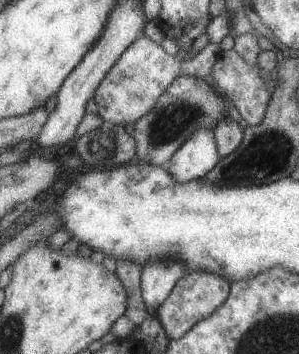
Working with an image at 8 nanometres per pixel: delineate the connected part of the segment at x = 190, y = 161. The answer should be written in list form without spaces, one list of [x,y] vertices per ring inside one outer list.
[[[197,128],[164,165],[174,181],[202,179],[220,158],[213,129]]]

